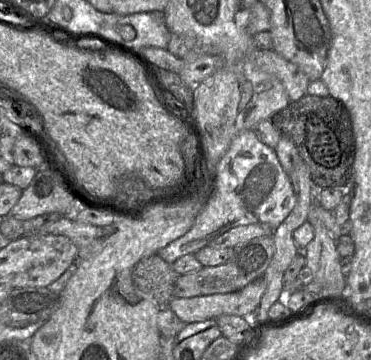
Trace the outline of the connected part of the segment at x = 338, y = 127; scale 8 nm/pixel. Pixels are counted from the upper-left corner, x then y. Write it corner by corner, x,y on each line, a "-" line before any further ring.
305,95
275,113
270,121
297,147
305,161
317,190
328,187
351,186
352,166
355,157
355,137
348,110
338,99
327,96

